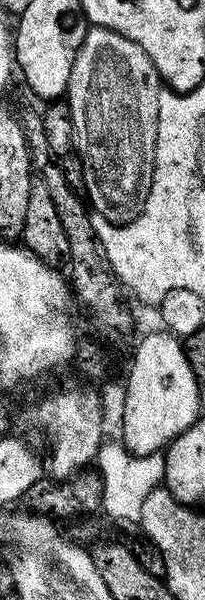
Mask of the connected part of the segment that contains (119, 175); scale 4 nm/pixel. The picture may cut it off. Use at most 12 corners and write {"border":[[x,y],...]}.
{"border":[[86,29],[67,101],[87,202],[141,213],[163,79],[135,40]]}

